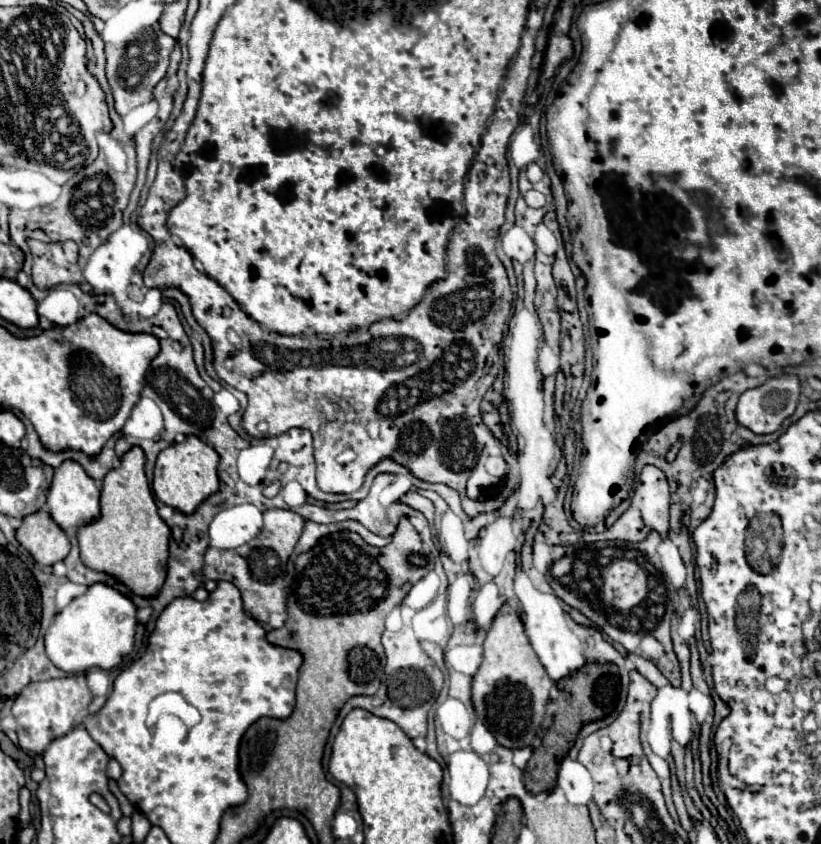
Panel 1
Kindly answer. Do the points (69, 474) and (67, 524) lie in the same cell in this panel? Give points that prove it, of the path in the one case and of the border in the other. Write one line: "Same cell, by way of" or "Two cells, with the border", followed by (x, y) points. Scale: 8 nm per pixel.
Same cell, by way of (69, 521)

